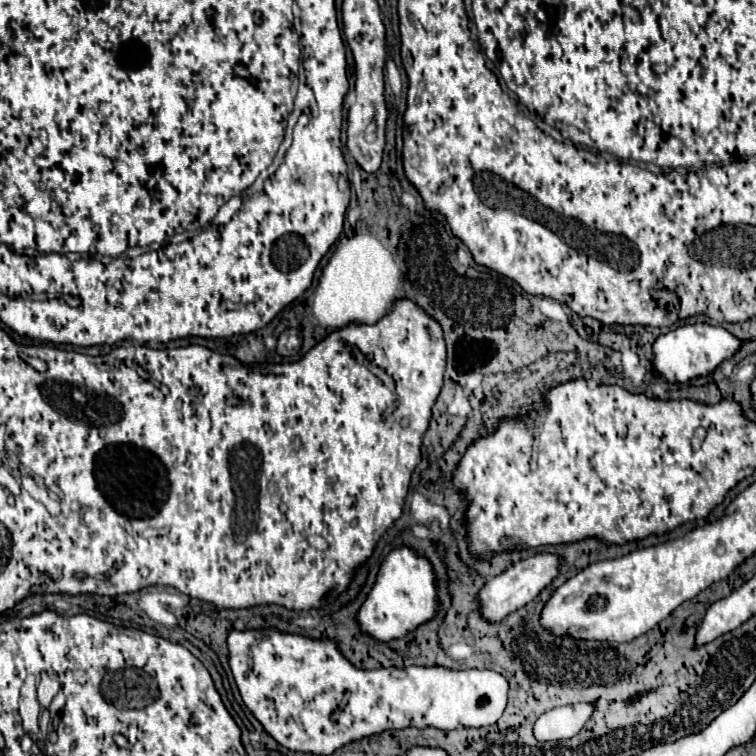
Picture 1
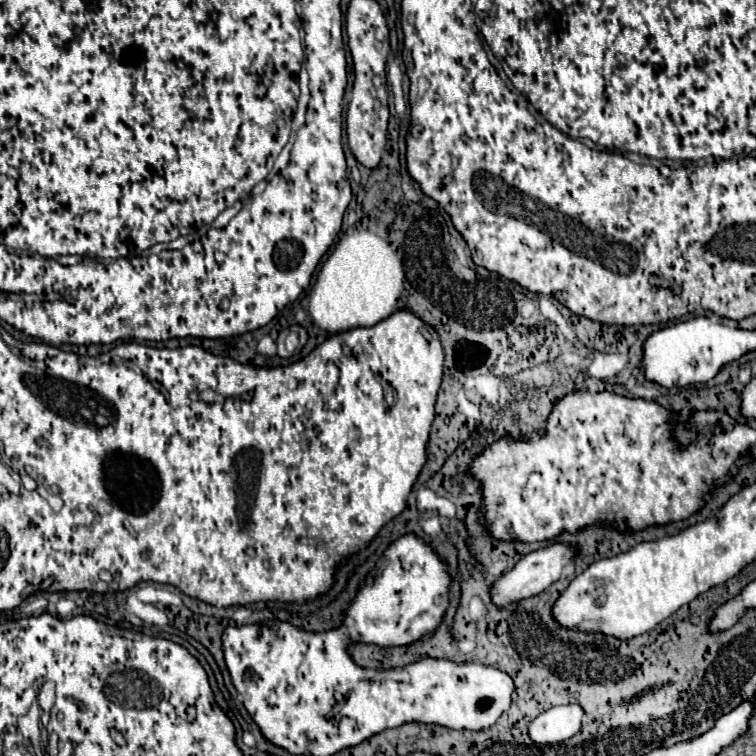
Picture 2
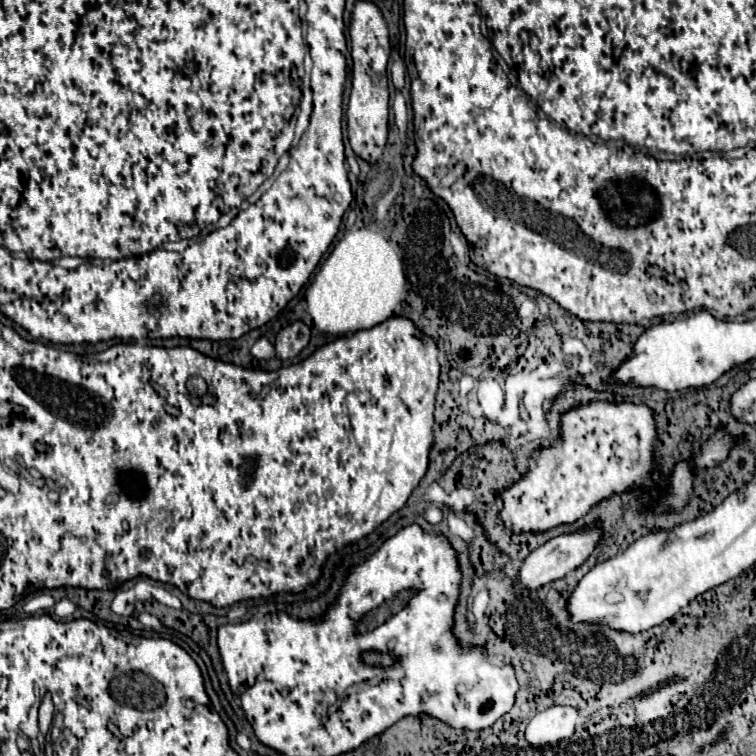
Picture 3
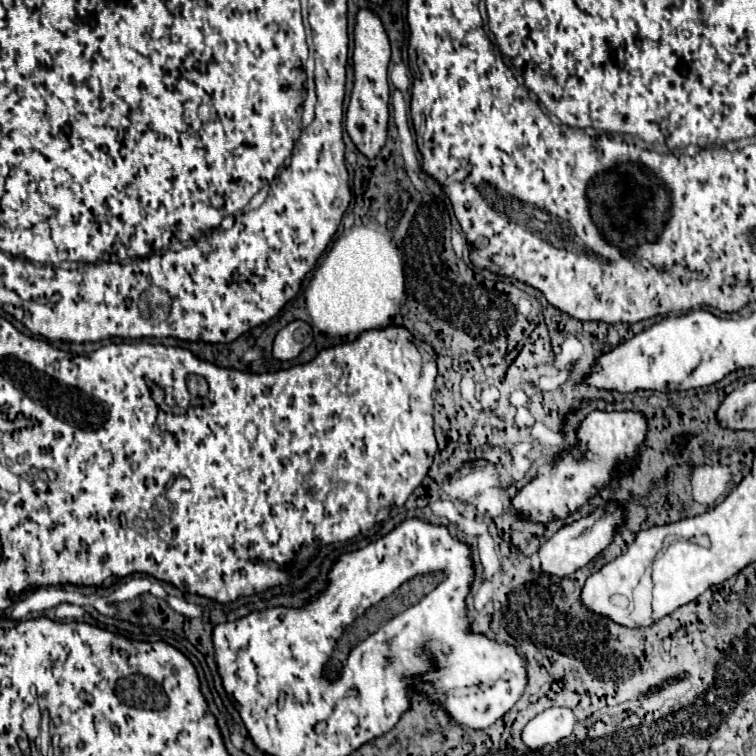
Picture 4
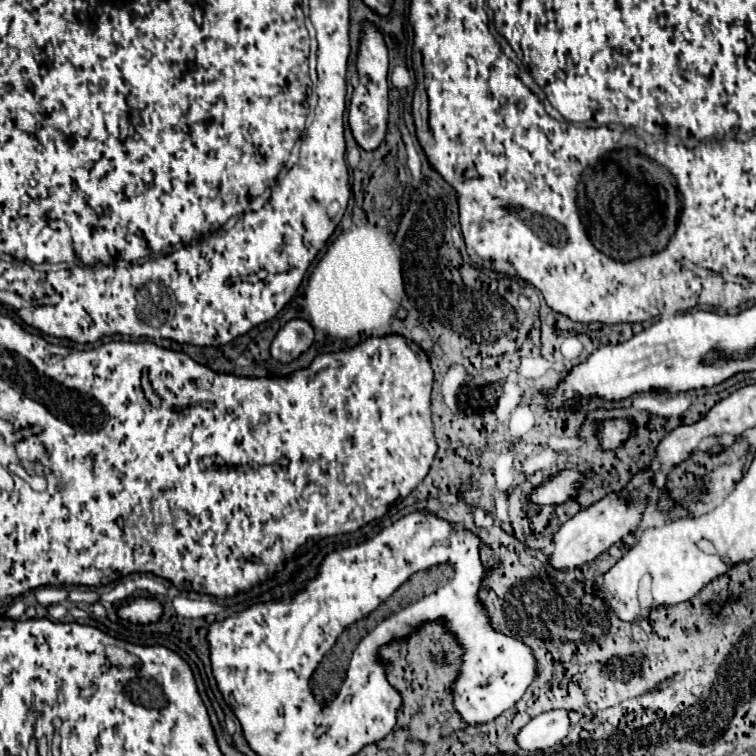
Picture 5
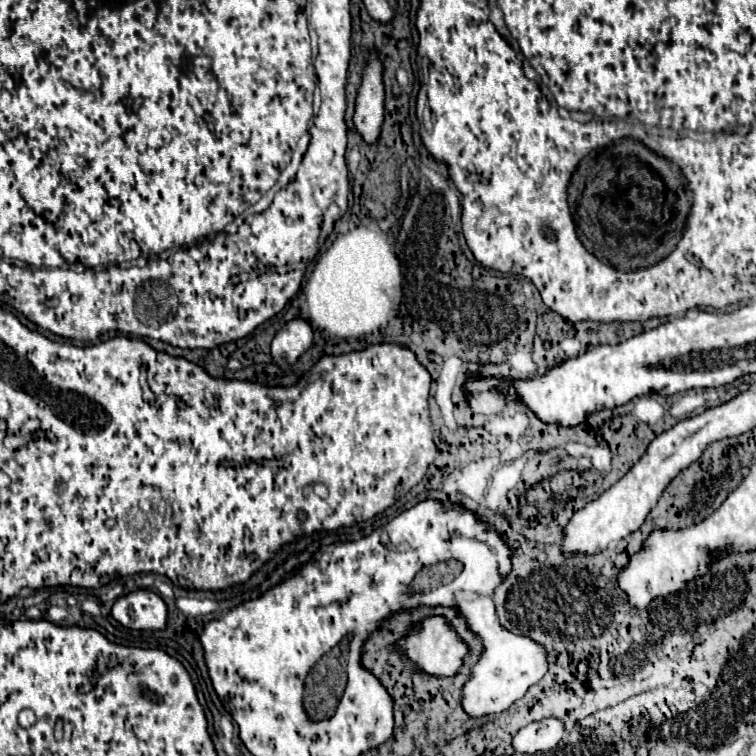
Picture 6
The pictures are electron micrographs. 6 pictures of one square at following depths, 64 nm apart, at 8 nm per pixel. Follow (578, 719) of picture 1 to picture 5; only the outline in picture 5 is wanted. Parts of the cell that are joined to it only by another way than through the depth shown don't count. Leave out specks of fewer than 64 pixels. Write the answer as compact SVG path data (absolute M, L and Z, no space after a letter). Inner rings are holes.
M552 710L536 716L530 720L520 734L516 736L516 742L522 750L544 750L556 746L562 738L566 738L570 728L570 720L566 712Z

